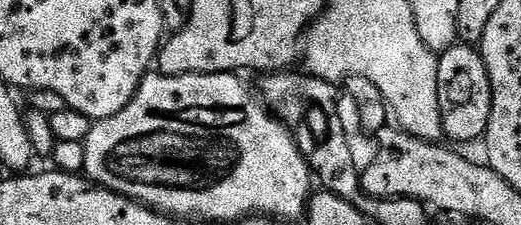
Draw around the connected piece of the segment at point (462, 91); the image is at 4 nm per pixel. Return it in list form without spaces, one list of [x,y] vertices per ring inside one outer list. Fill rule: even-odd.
[[[464,43],[453,45],[437,59],[439,79],[439,111],[445,128],[444,136],[453,141],[480,142],[491,119],[491,83],[487,75],[485,60],[474,46]]]

